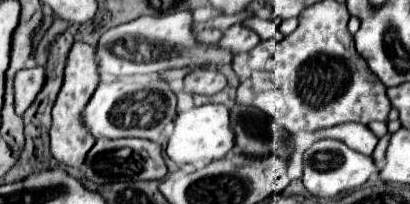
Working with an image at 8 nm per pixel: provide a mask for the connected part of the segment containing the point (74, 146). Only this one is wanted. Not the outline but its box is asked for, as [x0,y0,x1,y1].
[49,41,99,167]

